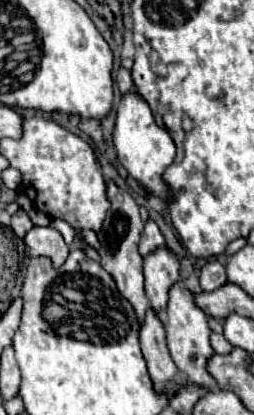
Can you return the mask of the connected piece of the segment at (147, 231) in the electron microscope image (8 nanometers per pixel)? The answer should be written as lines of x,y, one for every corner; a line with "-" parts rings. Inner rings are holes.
150,218
144,226
144,232
142,232
142,240
140,240
140,254
146,256
150,254
154,248
158,246
164,246
164,236
160,232
160,228
156,226
156,222

